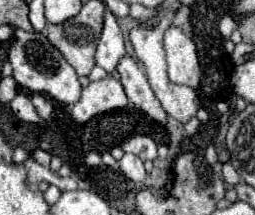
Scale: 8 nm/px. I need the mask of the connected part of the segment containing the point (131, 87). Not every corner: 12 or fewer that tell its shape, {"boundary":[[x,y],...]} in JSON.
{"boundary":[[125,55],[117,73],[129,101],[157,123],[167,113],[147,75]]}

